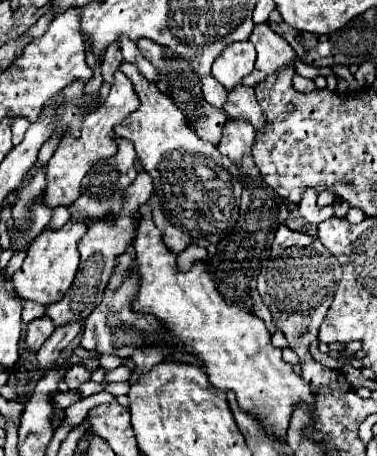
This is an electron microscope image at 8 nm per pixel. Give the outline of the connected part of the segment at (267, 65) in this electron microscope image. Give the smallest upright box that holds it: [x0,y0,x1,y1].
[242,23,296,87]

